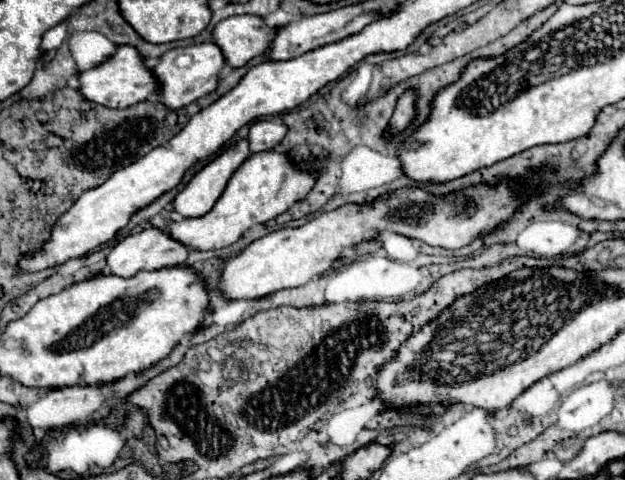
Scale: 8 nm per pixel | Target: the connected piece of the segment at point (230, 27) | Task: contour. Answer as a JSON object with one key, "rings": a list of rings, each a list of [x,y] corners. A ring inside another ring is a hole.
{"rings":[[[230,16],[212,30],[212,42],[218,44],[224,60],[232,68],[242,68],[248,60],[264,54],[276,30],[270,30],[260,16]]]}

